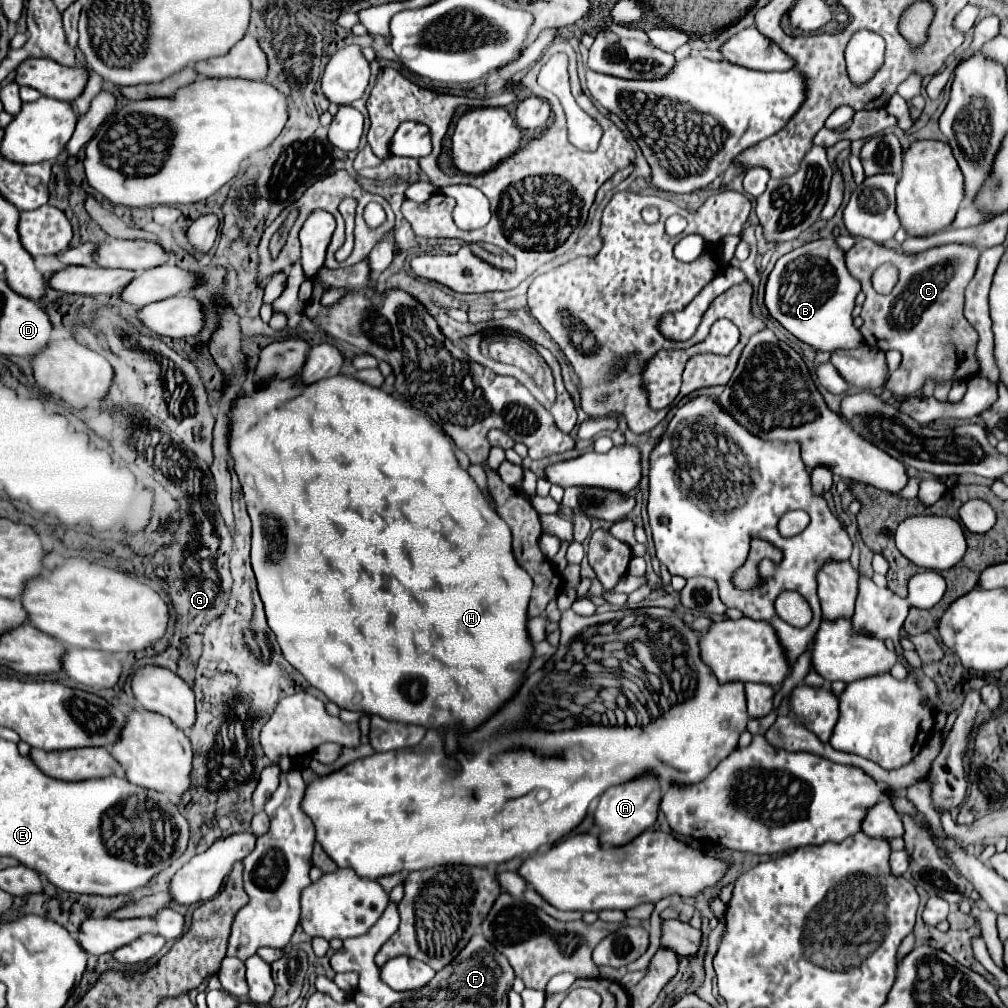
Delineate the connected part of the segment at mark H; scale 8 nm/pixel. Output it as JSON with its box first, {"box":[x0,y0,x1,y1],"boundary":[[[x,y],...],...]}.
{"box":[229,375,533,729],"boundary":[[[337,375],[331,379],[323,379],[319,383],[311,383],[305,385],[299,377],[291,377],[291,379],[273,379],[271,383],[263,385],[263,387],[255,387],[251,383],[251,379],[247,379],[241,387],[239,397],[233,401],[231,405],[231,413],[229,413],[229,455],[233,459],[233,469],[239,477],[241,489],[243,489],[243,497],[247,503],[247,511],[249,517],[253,521],[253,545],[251,545],[251,565],[253,565],[253,573],[257,577],[257,587],[259,587],[259,595],[263,599],[265,605],[265,613],[267,613],[267,623],[271,627],[271,631],[277,635],[277,641],[281,645],[281,651],[285,655],[285,659],[305,675],[305,679],[321,689],[333,703],[337,703],[341,709],[351,709],[351,711],[365,711],[371,715],[381,715],[385,719],[391,721],[403,721],[403,723],[415,723],[415,725],[425,725],[427,729],[437,729],[439,725],[455,725],[455,723],[463,723],[467,729],[475,729],[477,725],[481,725],[487,715],[491,715],[495,709],[499,709],[499,705],[503,705],[509,697],[513,697],[513,693],[517,691],[517,687],[523,681],[523,673],[529,665],[533,647],[529,643],[527,637],[527,603],[531,597],[531,587],[533,581],[531,577],[517,565],[513,551],[511,551],[511,531],[507,527],[507,523],[503,523],[503,519],[499,515],[495,515],[493,507],[489,505],[489,501],[485,499],[483,491],[477,487],[477,483],[469,477],[467,471],[461,469],[461,465],[455,459],[453,453],[453,443],[451,437],[445,435],[441,431],[441,427],[437,423],[431,423],[429,415],[423,415],[423,411],[415,411],[415,407],[405,405],[403,401],[395,399],[393,395],[385,393],[383,389],[371,387],[359,379],[351,379],[345,375]]]}

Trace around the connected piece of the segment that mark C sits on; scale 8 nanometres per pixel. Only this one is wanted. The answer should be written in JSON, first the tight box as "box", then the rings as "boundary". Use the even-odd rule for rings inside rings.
{"box":[845,239,979,395],"boundary":[[[857,239],[845,253],[847,269],[859,279],[865,293],[863,325],[859,327],[863,341],[881,351],[901,353],[901,365],[885,384],[893,395],[913,395],[923,387],[925,379],[963,381],[977,371],[977,333],[963,317],[963,291],[975,273],[977,259],[979,251],[963,245],[941,245],[917,255],[901,255],[899,249],[883,247],[869,239]],[[883,263],[899,269],[899,281],[889,295],[879,295],[871,285],[873,271]]]}

